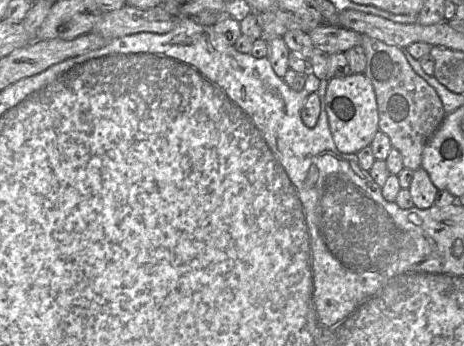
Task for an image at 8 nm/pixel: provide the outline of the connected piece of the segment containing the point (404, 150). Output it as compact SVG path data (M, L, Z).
M362 34L366 55L364 74L370 79L377 101L379 130L386 134L401 156L403 166L413 171L421 167L425 145L442 123L446 113L436 91L408 63L403 50Z

